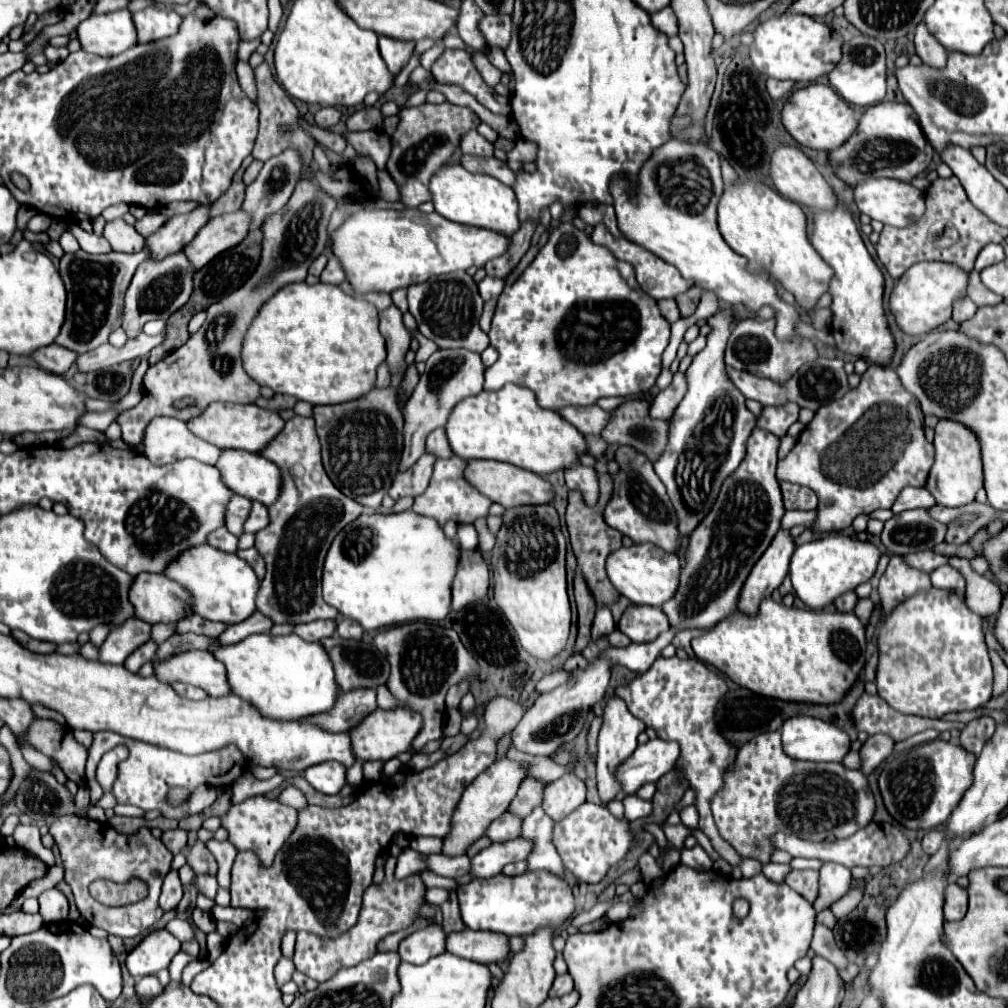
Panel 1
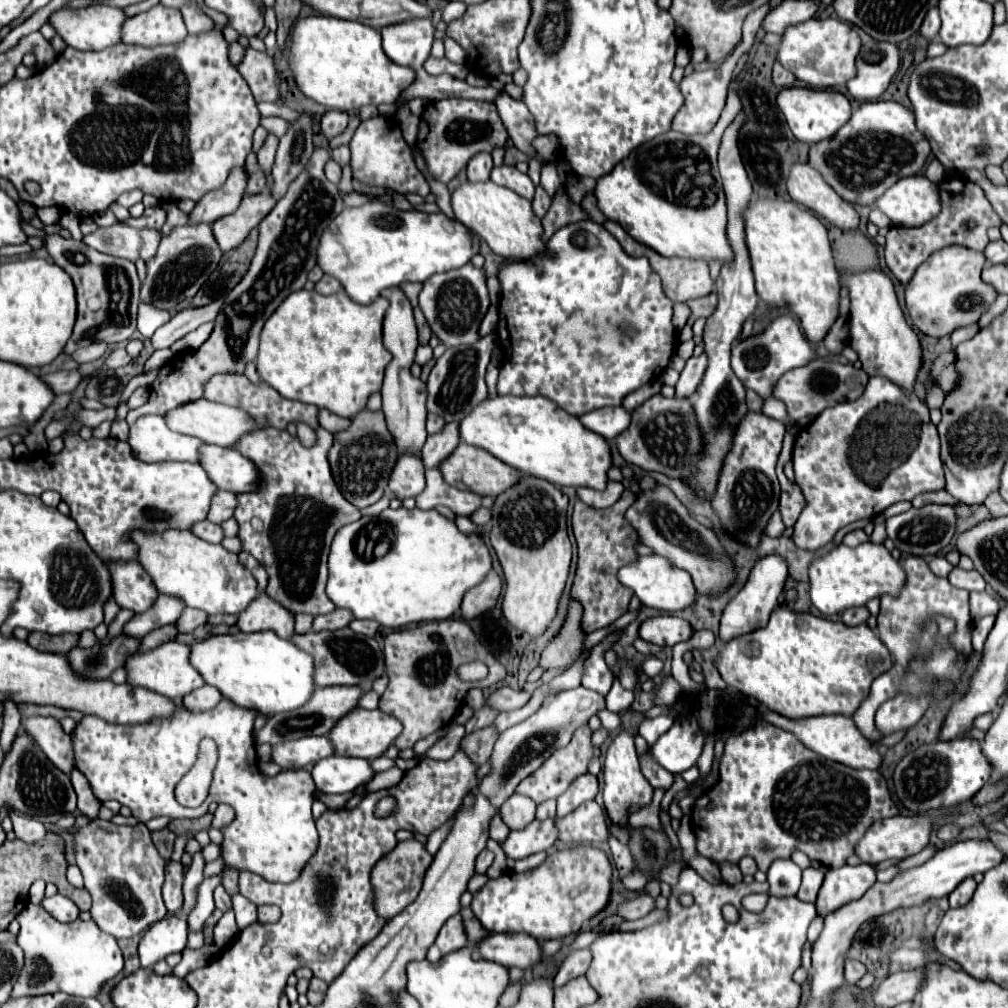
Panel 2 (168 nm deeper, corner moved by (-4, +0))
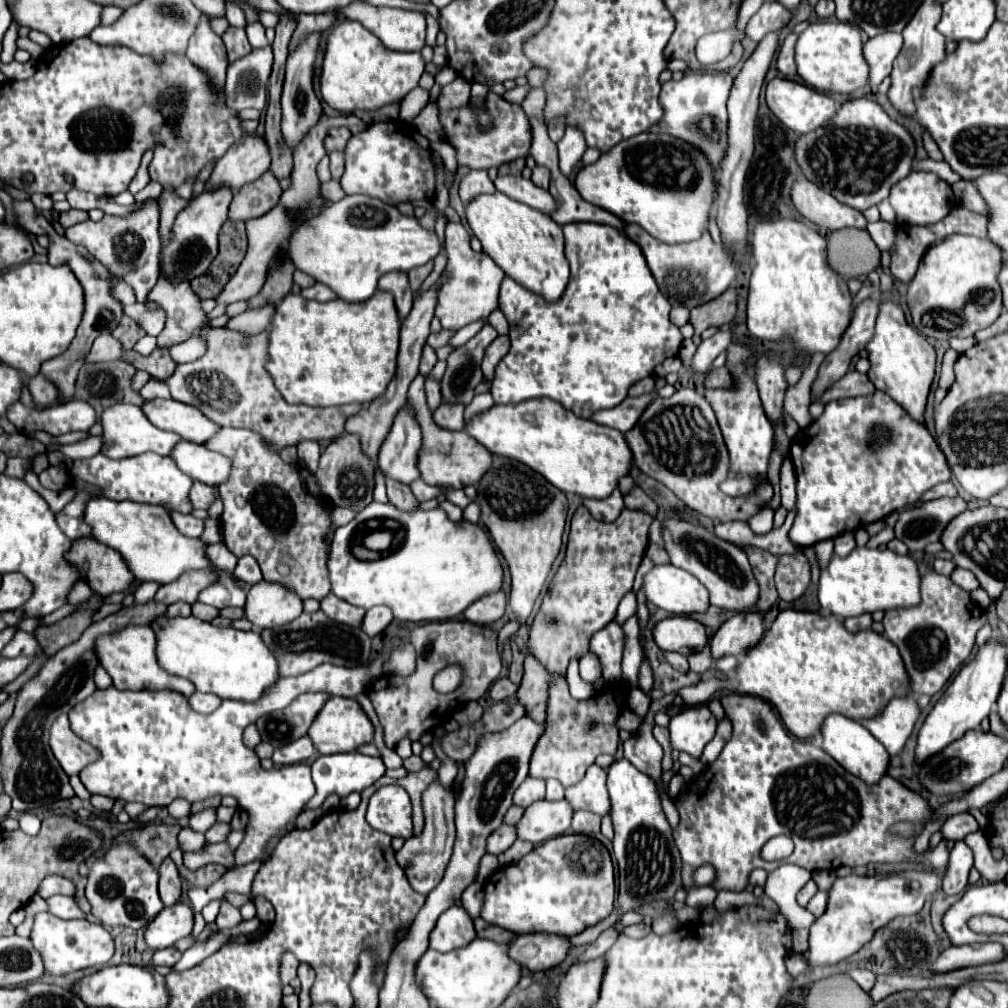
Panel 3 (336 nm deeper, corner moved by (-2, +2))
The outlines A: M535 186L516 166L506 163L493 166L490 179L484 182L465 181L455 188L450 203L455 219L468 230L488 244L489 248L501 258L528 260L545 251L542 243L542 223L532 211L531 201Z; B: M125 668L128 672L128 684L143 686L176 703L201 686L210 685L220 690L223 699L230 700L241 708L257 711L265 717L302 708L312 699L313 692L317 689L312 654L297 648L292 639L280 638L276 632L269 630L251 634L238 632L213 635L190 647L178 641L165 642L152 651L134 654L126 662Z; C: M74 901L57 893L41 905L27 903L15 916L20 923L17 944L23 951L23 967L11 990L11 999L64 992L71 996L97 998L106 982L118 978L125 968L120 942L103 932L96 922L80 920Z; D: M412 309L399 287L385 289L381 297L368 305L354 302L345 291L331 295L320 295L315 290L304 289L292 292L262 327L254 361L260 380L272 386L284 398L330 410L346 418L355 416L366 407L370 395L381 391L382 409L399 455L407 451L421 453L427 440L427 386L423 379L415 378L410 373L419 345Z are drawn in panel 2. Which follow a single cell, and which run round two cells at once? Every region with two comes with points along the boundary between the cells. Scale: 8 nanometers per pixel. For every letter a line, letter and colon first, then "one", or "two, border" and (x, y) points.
A: two, border (489, 179), (515, 191), (530, 201)
B: two, border (190, 647), (189, 661), (200, 674), (205, 684)
C: two, border (40, 905), (59, 921), (66, 922), (78, 918)
D: two, border (381, 297), (388, 303), (382, 318), (382, 344), (391, 355), (384, 369), (381, 390)

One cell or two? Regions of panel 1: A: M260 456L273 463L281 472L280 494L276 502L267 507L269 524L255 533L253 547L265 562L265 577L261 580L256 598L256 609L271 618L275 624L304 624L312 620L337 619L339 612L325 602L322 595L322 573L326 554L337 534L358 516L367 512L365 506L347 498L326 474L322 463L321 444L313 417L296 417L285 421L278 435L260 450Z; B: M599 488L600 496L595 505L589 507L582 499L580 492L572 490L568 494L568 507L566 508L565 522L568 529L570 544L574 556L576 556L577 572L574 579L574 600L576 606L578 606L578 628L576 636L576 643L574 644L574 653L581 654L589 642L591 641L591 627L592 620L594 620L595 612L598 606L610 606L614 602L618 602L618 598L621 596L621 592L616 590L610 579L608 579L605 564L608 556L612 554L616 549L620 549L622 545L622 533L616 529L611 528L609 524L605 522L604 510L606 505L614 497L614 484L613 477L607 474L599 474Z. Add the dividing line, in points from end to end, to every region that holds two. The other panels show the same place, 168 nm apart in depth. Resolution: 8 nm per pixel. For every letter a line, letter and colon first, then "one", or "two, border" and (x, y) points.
A: one
B: two, border (578, 569), (588, 588), (597, 606)

